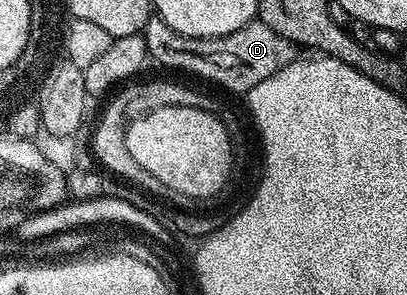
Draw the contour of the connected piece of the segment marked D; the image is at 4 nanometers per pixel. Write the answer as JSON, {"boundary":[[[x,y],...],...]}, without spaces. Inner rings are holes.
{"boundary":[[[151,16],[143,31],[148,57],[167,68],[183,70],[205,80],[215,82],[233,92],[247,94],[256,84],[296,61],[299,50],[293,42],[279,36],[259,20],[248,22],[243,28],[227,36],[215,38],[185,37],[167,23]]]}

